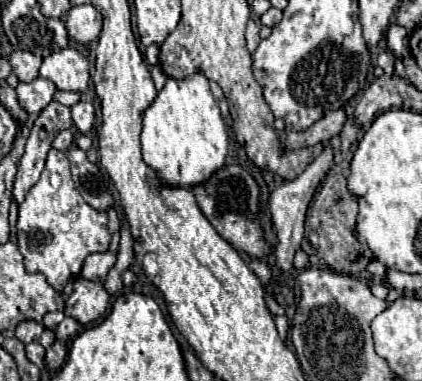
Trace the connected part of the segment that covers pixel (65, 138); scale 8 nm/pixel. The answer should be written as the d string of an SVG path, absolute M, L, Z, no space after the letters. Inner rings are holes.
M62 130L56 138L54 138L54 142L52 142L52 148L56 148L56 150L68 150L70 146L72 146L72 142L74 142L74 138L72 138L72 132L70 130Z

